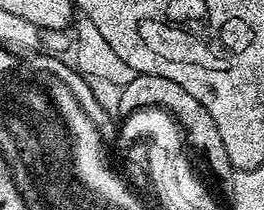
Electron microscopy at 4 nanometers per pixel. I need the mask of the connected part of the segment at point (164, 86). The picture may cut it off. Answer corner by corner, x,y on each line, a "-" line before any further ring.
134,73
131,84
122,86
119,108
121,112
130,112
149,107
165,110
177,122
184,141
190,147
193,145
209,161
209,166
215,173
227,173
226,175
230,173
227,148
223,148
223,140
219,140
219,130
215,128
215,120
211,120
211,112
207,112
207,108
203,108
203,104
199,104
199,100
195,100
191,92
179,88
175,80
167,80
167,76

